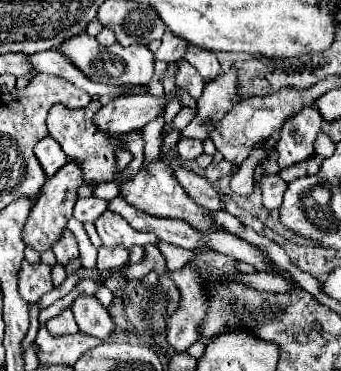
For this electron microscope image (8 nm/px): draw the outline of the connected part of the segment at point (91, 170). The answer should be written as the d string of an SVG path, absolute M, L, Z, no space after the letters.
M91 101L87 107L79 107L79 109L69 109L69 107L57 103L51 107L51 111L47 115L47 131L61 145L65 155L79 163L85 179L93 179L93 181L103 183L103 181L117 179L117 173L115 173L117 145L113 145L109 141L111 135L107 135L101 129L95 129L95 125L91 125L91 113L97 113L99 109L101 109L99 101Z

